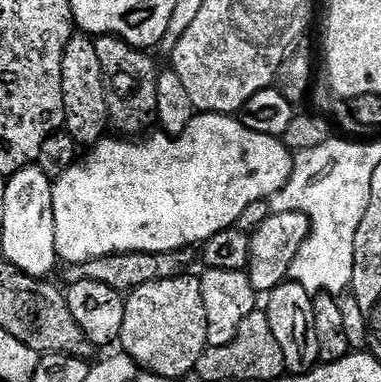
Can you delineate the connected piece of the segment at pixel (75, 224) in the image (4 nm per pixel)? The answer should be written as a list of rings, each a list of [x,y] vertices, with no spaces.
[[[204,113],[190,118],[189,125],[181,133],[170,135],[157,135],[147,141],[142,139],[123,139],[121,136],[103,136],[89,146],[86,161],[75,160],[53,182],[50,191],[50,214],[54,220],[54,247],[58,252],[59,262],[70,265],[80,265],[83,261],[95,261],[97,257],[113,257],[115,253],[163,253],[164,251],[176,251],[201,246],[202,242],[212,239],[220,231],[237,226],[244,207],[248,203],[265,201],[276,191],[280,191],[290,178],[290,172],[294,170],[294,158],[291,150],[287,149],[277,137],[260,135],[248,131],[233,116],[220,113]]]

